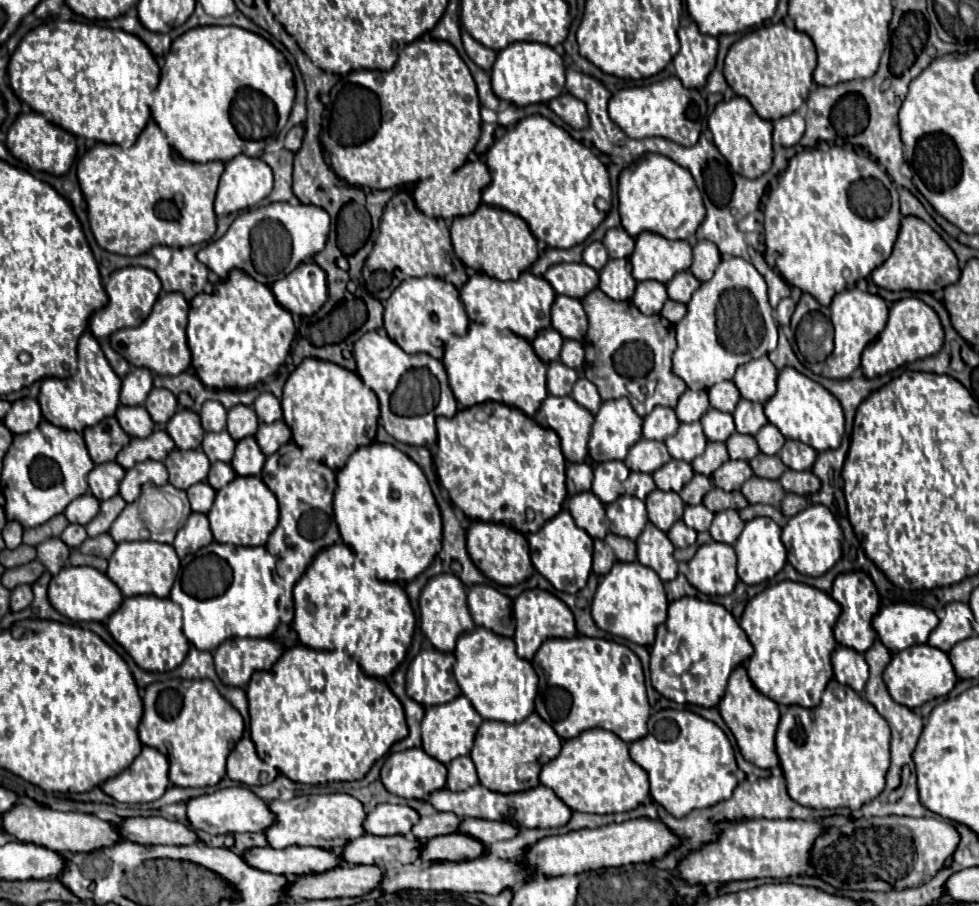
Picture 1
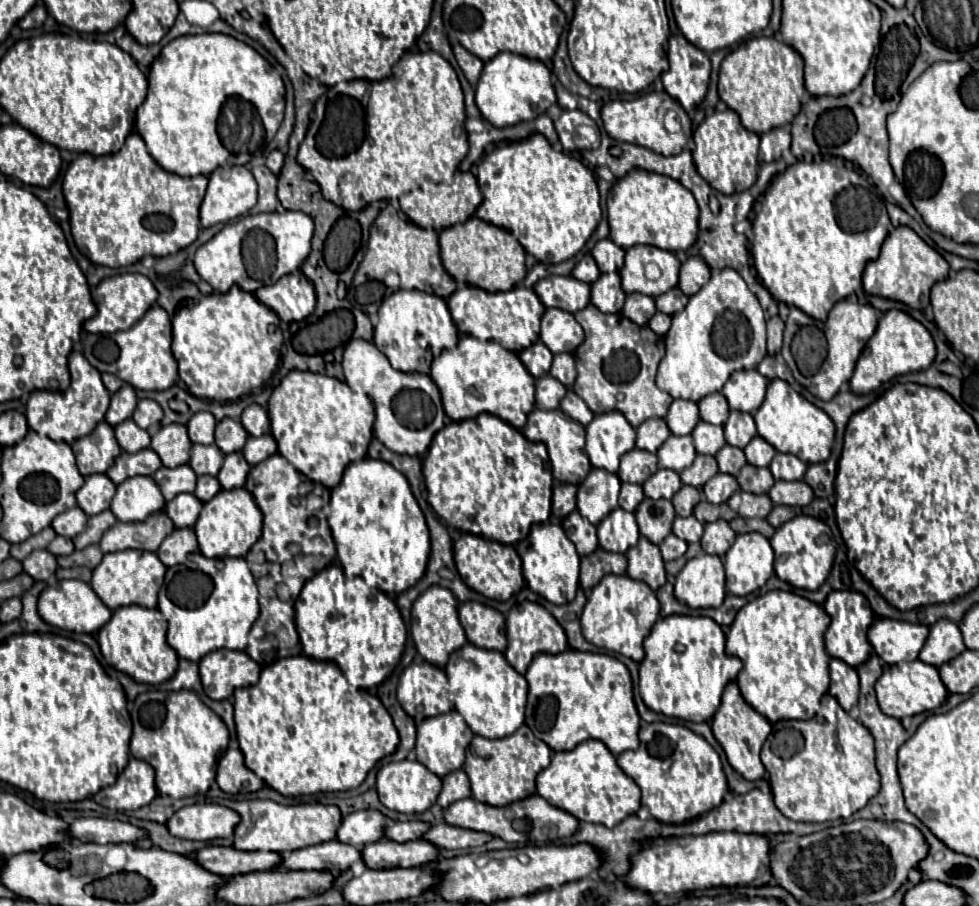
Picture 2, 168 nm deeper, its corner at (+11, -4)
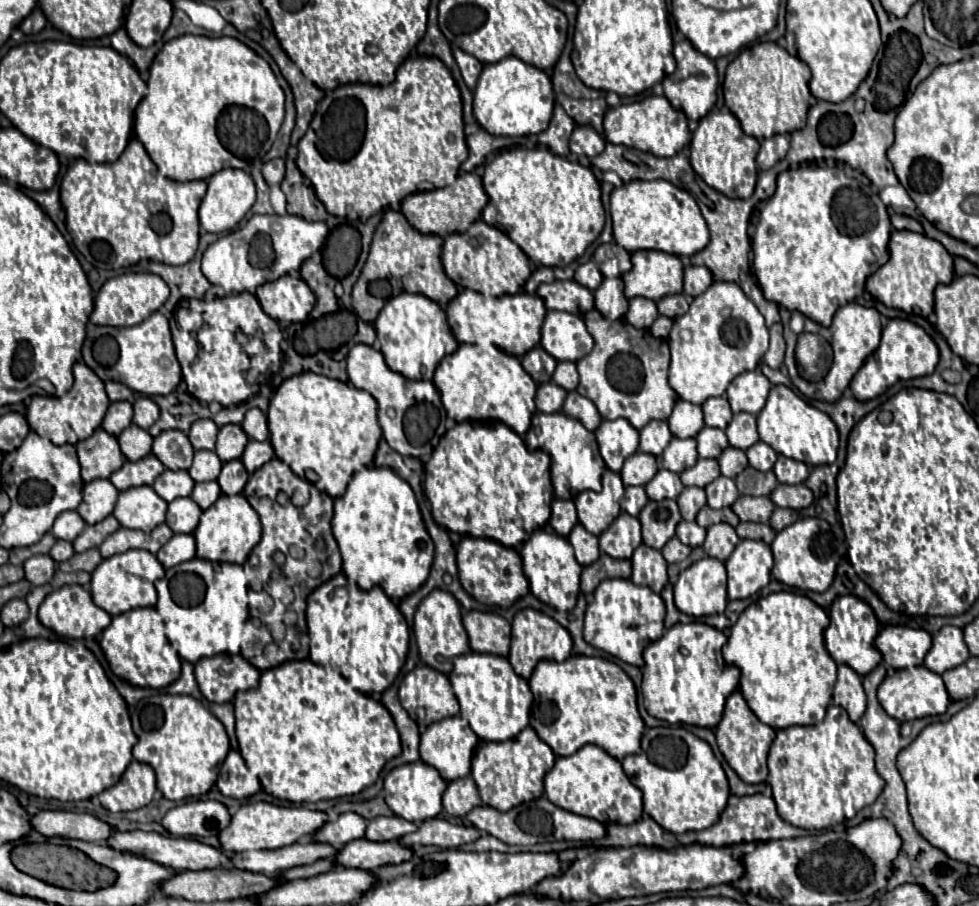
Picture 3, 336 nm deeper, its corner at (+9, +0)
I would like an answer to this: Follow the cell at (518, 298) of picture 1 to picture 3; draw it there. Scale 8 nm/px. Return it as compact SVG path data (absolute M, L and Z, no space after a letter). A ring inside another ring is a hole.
M461 290L447 306L449 326L457 338L457 342L491 342L513 356L523 356L527 350L539 344L541 340L541 324L545 318L545 304L539 296L531 296L527 292L505 294L499 298L485 298L475 290Z

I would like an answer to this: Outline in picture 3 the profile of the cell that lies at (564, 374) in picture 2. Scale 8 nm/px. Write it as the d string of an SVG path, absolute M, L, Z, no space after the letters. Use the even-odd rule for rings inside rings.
M557 362L553 382L563 386L567 392L575 390L577 384L579 384L579 372L577 372L575 362Z

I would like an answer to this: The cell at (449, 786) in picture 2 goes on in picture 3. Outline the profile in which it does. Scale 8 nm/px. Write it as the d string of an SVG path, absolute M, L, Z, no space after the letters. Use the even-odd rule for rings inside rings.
M471 776L449 782L443 794L443 808L451 816L465 816L469 810L473 810L479 804L481 804L481 798Z

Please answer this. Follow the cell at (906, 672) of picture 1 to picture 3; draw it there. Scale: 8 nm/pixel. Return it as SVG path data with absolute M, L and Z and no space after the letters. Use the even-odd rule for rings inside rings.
M911 666L911 668L889 672L885 676L885 680L879 684L877 698L879 698L881 706L885 708L885 712L899 722L933 716L933 714L943 714L951 702L941 676L931 672L925 666Z

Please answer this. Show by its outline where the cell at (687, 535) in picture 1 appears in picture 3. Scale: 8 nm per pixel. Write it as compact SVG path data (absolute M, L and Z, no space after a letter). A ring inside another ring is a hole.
M671 538L663 548L661 548L661 554L663 554L663 558L671 564L671 562L681 562L681 560L685 560L687 556L689 556L689 552L691 552L691 546L685 546L683 542L679 542L679 538Z

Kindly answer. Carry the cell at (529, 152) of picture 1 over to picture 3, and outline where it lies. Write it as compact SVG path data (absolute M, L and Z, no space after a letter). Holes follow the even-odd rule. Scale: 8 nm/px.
M544 146L498 152L485 166L483 186L491 198L483 208L483 220L507 234L535 264L567 266L603 230L605 212L595 174Z

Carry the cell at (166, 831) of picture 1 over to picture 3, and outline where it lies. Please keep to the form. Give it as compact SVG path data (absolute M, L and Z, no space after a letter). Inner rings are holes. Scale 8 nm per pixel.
M43 810L37 816L33 816L33 826L39 834L51 838L51 836L61 836L61 838L75 838L75 840L85 840L85 842L97 842L103 844L115 830L111 824L99 820L93 814L81 814L81 812L51 812Z

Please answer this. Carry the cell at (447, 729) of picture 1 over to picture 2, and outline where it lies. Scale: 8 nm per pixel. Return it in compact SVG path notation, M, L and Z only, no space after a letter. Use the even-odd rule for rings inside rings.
M447 712L447 714L439 714L433 718L425 718L419 726L417 726L417 760L421 764L425 764L433 774L437 774L439 778L451 774L453 770L461 770L463 762L465 762L465 750L469 746L473 738L473 732L469 730L469 726L465 724L465 720L461 718L459 712Z

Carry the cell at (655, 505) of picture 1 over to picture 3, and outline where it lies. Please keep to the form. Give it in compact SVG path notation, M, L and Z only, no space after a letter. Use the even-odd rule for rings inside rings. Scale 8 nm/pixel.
M675 500L647 502L647 506L639 514L639 522L643 528L643 542L651 548L663 548L665 542L673 538L679 520L681 514Z

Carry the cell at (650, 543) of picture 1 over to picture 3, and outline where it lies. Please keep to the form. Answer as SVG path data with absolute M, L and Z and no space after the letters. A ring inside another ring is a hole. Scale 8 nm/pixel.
M641 544L631 558L633 564L633 582L639 582L639 586L651 586L657 594L667 584L667 562L663 554L647 544Z

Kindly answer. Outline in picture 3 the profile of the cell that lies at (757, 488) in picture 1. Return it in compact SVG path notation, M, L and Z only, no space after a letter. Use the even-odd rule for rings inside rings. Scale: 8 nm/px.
M739 496L737 502L731 508L739 516L739 520L743 520L743 522L763 522L763 524L767 524L775 504L767 496L759 496L759 498Z

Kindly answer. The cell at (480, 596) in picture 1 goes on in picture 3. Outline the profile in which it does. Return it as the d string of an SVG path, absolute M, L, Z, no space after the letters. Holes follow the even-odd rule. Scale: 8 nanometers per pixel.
M469 610L463 616L463 626L469 634L469 646L473 652L481 654L509 654L511 626L509 622L493 612Z

